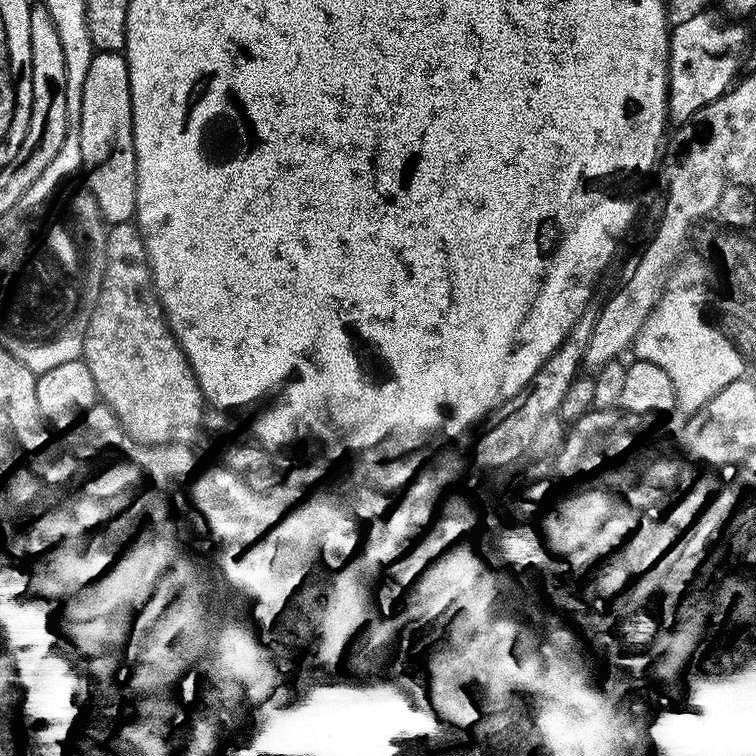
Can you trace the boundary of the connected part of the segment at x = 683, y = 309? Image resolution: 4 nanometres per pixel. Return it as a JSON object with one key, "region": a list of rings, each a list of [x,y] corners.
{"region":[[[680,267],[676,279],[668,285],[661,300],[646,318],[645,325],[634,343],[635,359],[654,362],[666,370],[674,382],[674,394],[679,411],[684,414],[697,412],[714,394],[726,390],[730,382],[745,375],[746,360],[721,329],[704,317],[704,284],[696,277],[697,269]]]}

